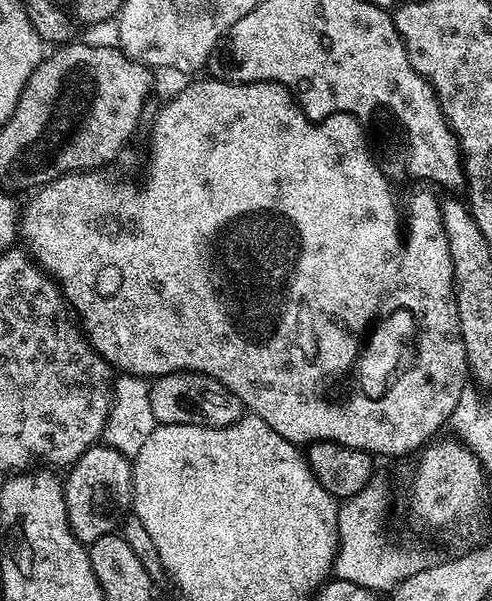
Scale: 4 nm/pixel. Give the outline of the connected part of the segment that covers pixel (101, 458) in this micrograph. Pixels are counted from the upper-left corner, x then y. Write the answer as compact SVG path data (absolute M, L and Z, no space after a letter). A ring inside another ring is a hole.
M97 444L82 452L67 474L63 479L64 499L70 528L77 540L91 544L102 536L117 533L132 505L132 463L129 458L114 447Z

